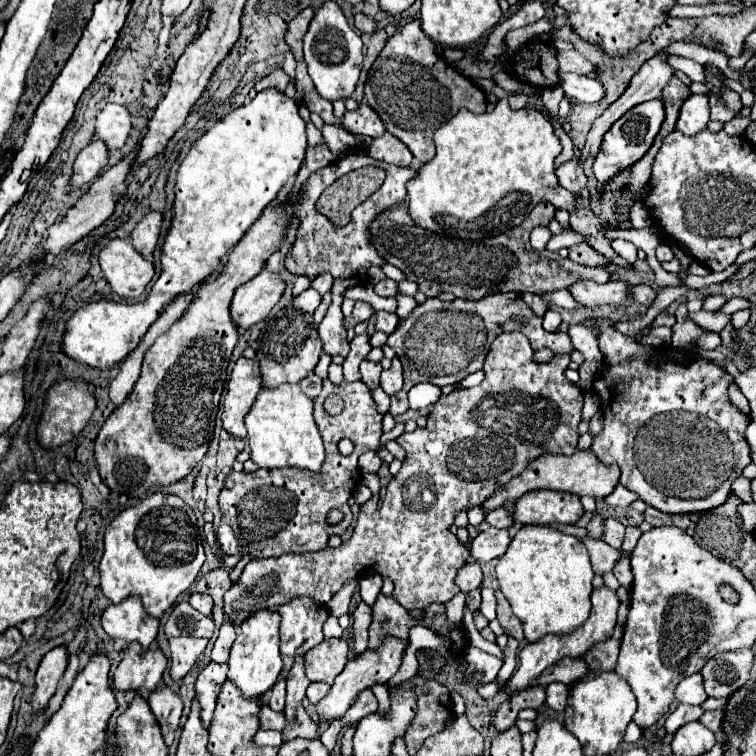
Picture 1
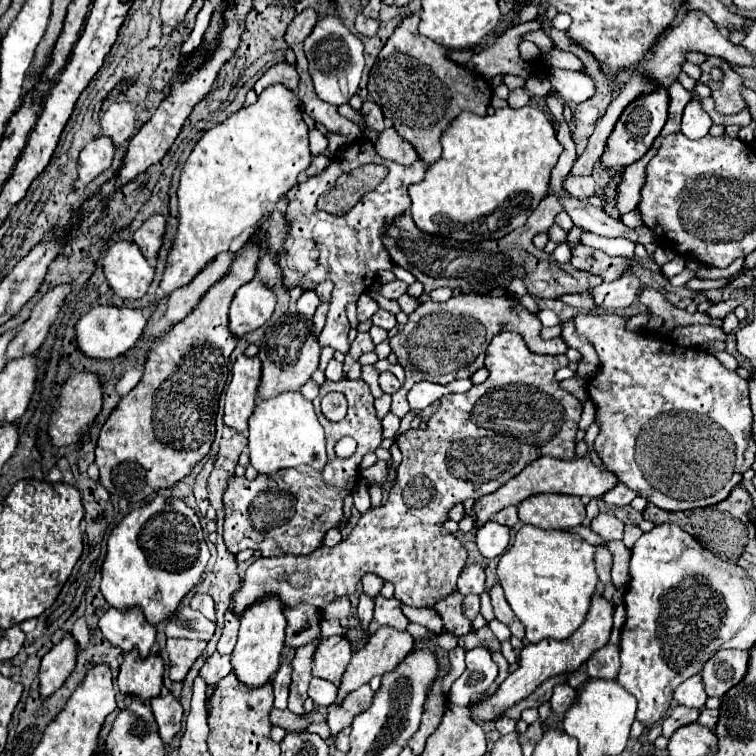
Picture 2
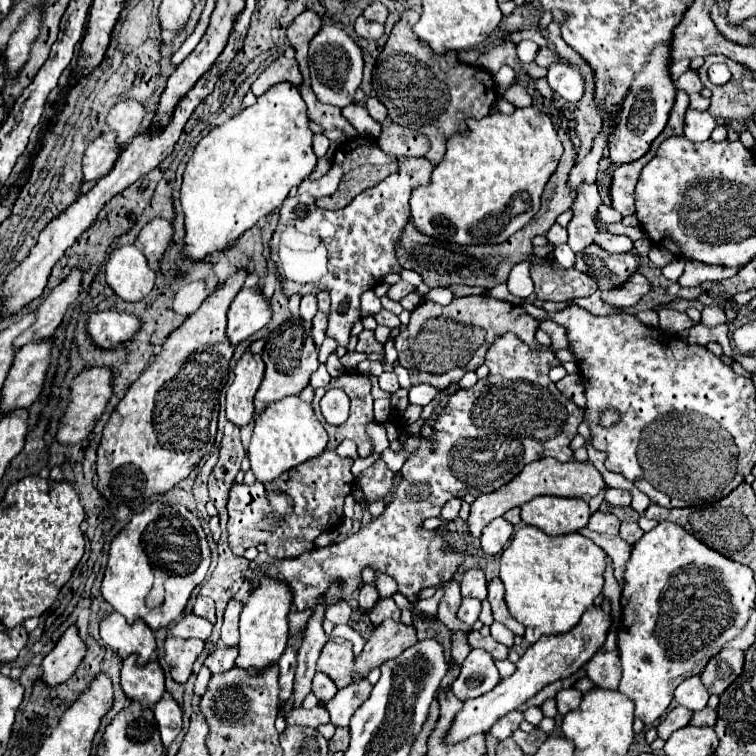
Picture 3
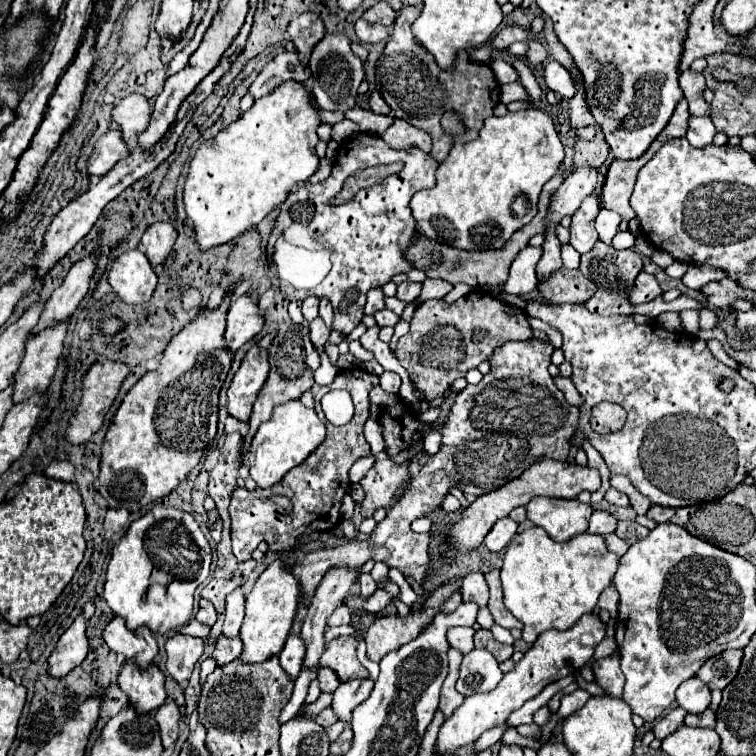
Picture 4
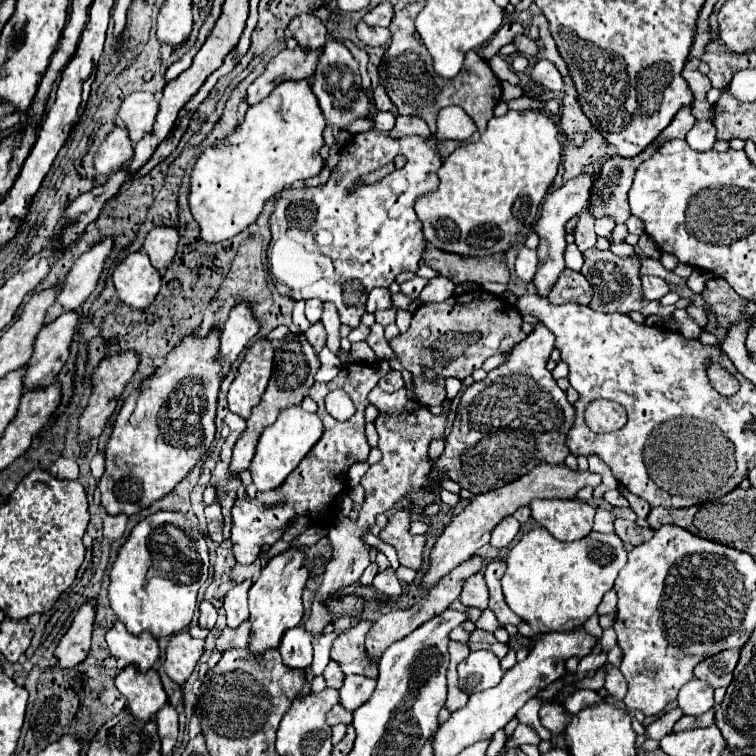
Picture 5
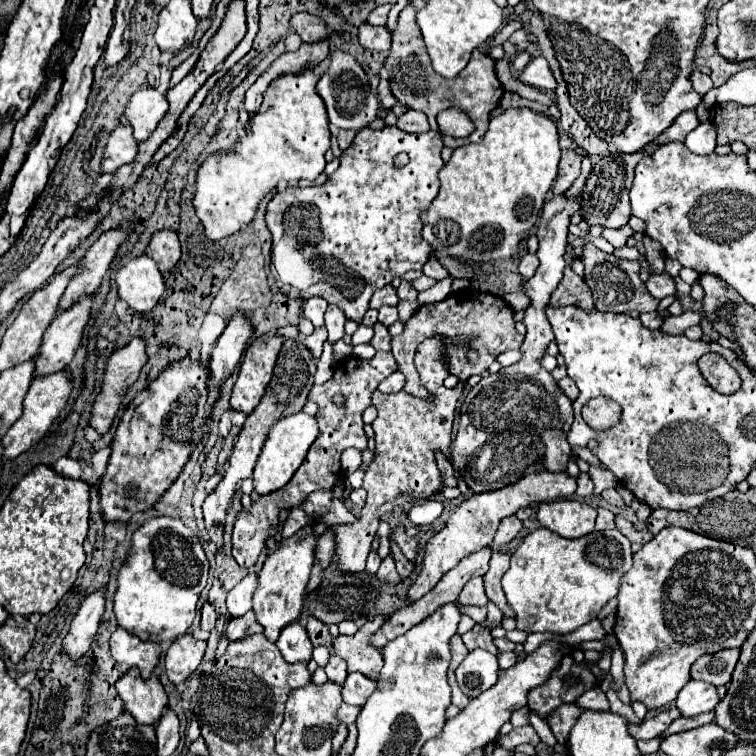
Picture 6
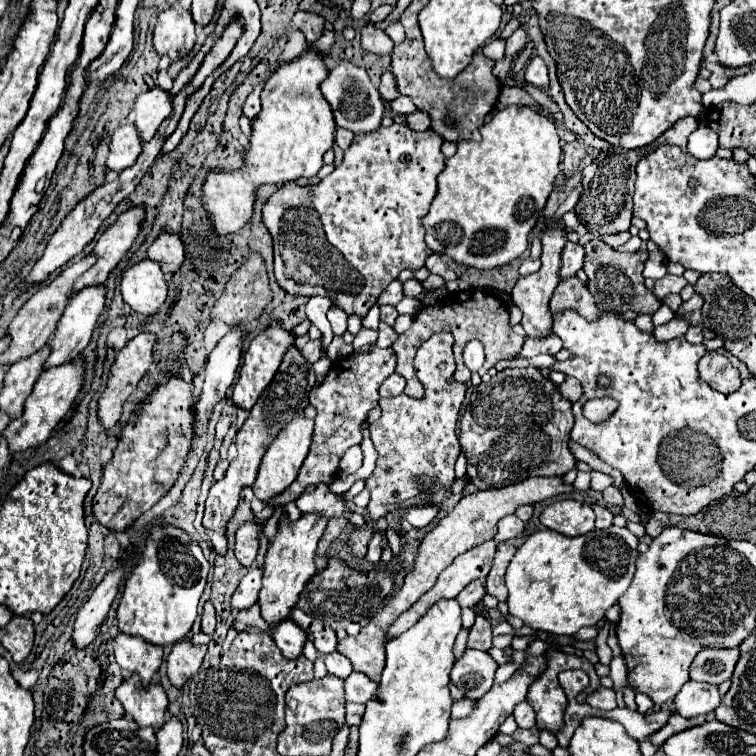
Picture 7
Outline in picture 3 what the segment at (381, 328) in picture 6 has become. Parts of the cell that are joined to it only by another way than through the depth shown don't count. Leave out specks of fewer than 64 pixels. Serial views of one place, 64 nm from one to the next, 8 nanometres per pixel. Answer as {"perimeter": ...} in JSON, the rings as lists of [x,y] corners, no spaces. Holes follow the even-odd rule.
{"perimeter":[[[364,330],[364,332],[358,336],[356,352],[380,352],[380,354],[382,354],[382,352],[384,352],[384,344],[374,338],[374,332],[372,332],[372,330]]]}

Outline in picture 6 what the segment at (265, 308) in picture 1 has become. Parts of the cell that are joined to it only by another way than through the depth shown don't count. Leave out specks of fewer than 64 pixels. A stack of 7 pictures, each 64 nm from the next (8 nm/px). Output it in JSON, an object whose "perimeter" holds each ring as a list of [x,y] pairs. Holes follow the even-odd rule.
{"perimeter":[[[232,316],[226,330],[218,338],[212,356],[210,356],[210,374],[208,374],[208,408],[214,406],[214,402],[220,396],[222,384],[232,376],[232,370],[238,366],[246,342],[252,336],[252,326],[244,316]]]}

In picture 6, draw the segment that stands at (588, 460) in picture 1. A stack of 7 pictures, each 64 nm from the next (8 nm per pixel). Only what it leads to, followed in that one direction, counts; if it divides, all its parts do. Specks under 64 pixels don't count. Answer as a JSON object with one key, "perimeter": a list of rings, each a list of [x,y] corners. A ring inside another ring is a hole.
{"perimeter":[[[542,472],[542,474],[532,474],[532,476],[524,476],[522,480],[518,480],[516,484],[504,486],[500,490],[494,492],[480,492],[480,494],[472,494],[470,498],[466,498],[446,520],[444,528],[440,532],[436,532],[424,548],[424,560],[422,560],[422,570],[416,576],[416,580],[408,586],[406,592],[406,606],[414,604],[416,598],[422,598],[428,590],[432,590],[436,586],[436,582],[440,580],[440,576],[444,572],[448,572],[450,568],[454,568],[456,562],[460,562],[464,556],[492,544],[494,534],[498,530],[498,524],[502,518],[516,514],[520,508],[532,506],[532,504],[540,504],[540,502],[548,502],[548,500],[556,500],[556,498],[564,498],[576,492],[576,478],[568,476],[566,472]]]}

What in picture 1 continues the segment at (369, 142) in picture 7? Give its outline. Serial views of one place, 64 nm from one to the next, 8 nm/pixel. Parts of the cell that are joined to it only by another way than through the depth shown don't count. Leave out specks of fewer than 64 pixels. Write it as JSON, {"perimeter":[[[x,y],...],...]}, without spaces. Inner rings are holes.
{"perimeter":[[[358,150],[356,152],[358,158],[364,158],[364,164],[374,164],[374,166],[382,166],[386,170],[386,180],[380,186],[380,190],[366,202],[362,202],[360,206],[354,208],[352,218],[346,226],[336,226],[332,224],[324,214],[318,214],[318,210],[314,208],[316,198],[324,192],[326,186],[330,186],[338,174],[336,168],[342,164],[330,164],[314,174],[310,174],[310,178],[302,184],[300,194],[296,196],[296,200],[292,200],[292,212],[298,218],[298,232],[296,232],[296,244],[292,248],[292,270],[288,270],[294,276],[306,276],[310,280],[314,280],[318,274],[322,272],[330,272],[334,276],[334,288],[332,288],[332,304],[324,316],[324,320],[318,326],[318,334],[324,346],[324,352],[330,356],[346,356],[348,354],[348,340],[346,340],[346,328],[344,328],[344,314],[342,314],[342,302],[344,302],[344,292],[348,288],[354,286],[364,286],[368,284],[368,268],[370,266],[382,266],[384,258],[376,252],[374,244],[372,244],[372,236],[370,236],[370,226],[374,220],[378,220],[386,210],[390,210],[392,206],[400,204],[402,200],[406,200],[406,184],[416,178],[418,170],[416,168],[400,168],[394,164],[386,164],[380,160],[374,160],[366,150]]]}

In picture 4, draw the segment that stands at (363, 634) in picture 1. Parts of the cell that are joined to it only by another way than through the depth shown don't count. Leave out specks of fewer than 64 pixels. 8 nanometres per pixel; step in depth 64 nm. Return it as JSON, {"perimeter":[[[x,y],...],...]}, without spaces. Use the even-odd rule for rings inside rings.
{"perimeter":[[[362,572],[360,578],[358,578],[358,584],[360,584],[360,592],[362,592],[364,598],[368,598],[376,590],[376,582],[374,582],[370,572]]]}

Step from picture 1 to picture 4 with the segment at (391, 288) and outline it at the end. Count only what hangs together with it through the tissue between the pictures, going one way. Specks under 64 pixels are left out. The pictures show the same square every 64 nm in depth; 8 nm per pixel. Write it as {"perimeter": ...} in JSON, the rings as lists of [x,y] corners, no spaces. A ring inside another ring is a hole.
{"perimeter":[[[406,280],[402,284],[398,285],[396,297],[404,302],[412,302],[420,296],[420,290],[422,290],[422,282],[412,282],[412,280]]]}

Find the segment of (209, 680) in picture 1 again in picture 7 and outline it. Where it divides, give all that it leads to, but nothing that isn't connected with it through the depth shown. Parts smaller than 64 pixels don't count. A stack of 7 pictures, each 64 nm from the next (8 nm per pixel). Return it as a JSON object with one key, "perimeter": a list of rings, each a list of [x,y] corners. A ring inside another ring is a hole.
{"perimeter":[[[252,604],[250,608],[238,610],[234,612],[234,626],[238,630],[244,630],[246,626],[258,626],[260,630],[268,630],[268,622],[264,622],[262,614],[260,614],[260,604]]]}

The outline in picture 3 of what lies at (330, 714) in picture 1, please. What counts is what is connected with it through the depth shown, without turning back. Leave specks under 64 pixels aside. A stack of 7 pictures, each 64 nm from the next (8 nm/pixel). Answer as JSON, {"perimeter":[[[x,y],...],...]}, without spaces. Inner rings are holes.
{"perimeter":[[[384,620],[372,630],[362,654],[356,656],[356,674],[360,674],[360,678],[366,678],[372,668],[380,666],[392,656],[398,656],[404,652],[404,648],[416,642],[418,638],[414,626],[396,620]]]}

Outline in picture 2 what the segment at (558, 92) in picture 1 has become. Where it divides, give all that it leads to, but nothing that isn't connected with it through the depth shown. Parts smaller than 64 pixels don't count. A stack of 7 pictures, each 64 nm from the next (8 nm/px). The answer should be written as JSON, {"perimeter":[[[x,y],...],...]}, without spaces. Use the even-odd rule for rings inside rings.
{"perimeter":[[[551,90],[545,100],[553,117],[559,121],[558,142],[564,146],[564,152],[560,154],[560,160],[552,170],[550,192],[540,202],[536,212],[532,212],[532,216],[528,218],[528,224],[524,228],[518,228],[516,232],[510,232],[502,240],[478,242],[478,244],[456,242],[456,240],[450,240],[450,238],[424,234],[416,228],[410,212],[406,212],[400,220],[396,220],[396,224],[392,224],[392,228],[388,228],[388,236],[384,236],[384,240],[388,240],[392,262],[396,266],[402,266],[408,272],[412,272],[424,284],[426,292],[430,292],[434,288],[440,288],[440,286],[448,286],[448,288],[460,286],[464,294],[470,294],[470,292],[488,294],[492,288],[498,288],[498,286],[506,288],[510,278],[516,276],[516,274],[524,276],[528,292],[536,298],[542,298],[542,300],[548,300],[548,298],[556,300],[564,294],[582,294],[582,292],[588,292],[590,288],[602,284],[600,276],[594,276],[590,272],[580,272],[580,270],[572,268],[570,264],[558,264],[550,254],[544,254],[542,250],[534,248],[534,244],[532,244],[532,238],[540,232],[546,232],[554,224],[556,214],[560,214],[564,210],[564,206],[560,204],[560,198],[570,196],[564,188],[564,178],[568,176],[568,172],[572,170],[572,166],[576,162],[576,144],[572,140],[570,128],[568,128],[568,124],[566,124],[563,117],[564,102],[562,98],[553,92]]]}

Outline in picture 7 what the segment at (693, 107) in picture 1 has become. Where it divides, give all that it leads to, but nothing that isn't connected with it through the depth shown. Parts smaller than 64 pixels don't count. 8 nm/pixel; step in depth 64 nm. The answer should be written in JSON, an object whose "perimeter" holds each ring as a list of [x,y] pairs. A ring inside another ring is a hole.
{"perimeter":[[[700,122],[692,136],[688,138],[688,152],[698,160],[710,160],[716,156],[716,150],[718,150],[716,132],[706,122]]]}

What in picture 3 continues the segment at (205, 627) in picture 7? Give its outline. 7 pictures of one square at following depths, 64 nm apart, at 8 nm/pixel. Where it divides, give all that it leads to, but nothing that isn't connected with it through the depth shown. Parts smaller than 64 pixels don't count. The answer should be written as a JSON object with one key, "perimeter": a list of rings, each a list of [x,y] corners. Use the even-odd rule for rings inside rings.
{"perimeter":[[[198,596],[198,600],[196,600],[196,604],[194,604],[194,612],[196,612],[196,616],[200,616],[200,618],[206,618],[208,622],[216,622],[216,614],[214,614],[214,602],[210,600],[210,598],[202,598],[202,596]]]}

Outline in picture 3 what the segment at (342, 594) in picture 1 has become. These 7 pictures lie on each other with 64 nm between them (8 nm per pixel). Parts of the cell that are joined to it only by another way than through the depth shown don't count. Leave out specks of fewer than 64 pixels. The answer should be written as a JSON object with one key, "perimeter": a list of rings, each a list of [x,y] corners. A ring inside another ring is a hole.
{"perimeter":[[[342,600],[342,602],[334,604],[332,608],[328,608],[328,612],[326,612],[326,620],[330,620],[332,624],[348,624],[350,614],[352,614],[352,608],[348,606],[348,602]]]}

